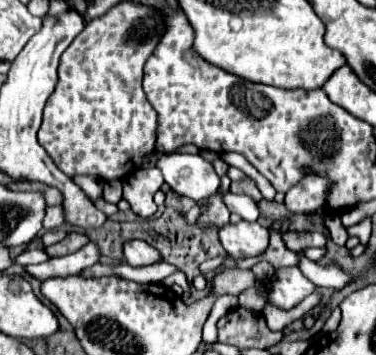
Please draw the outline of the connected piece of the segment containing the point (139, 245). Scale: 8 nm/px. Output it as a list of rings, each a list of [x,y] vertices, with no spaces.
[[[131,240],[123,244],[123,256],[131,266],[147,266],[159,262],[159,252],[143,240]]]

